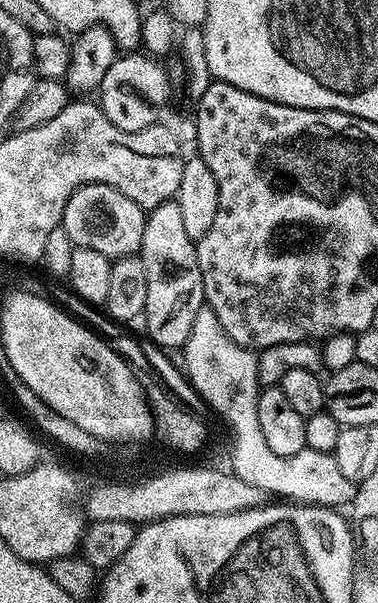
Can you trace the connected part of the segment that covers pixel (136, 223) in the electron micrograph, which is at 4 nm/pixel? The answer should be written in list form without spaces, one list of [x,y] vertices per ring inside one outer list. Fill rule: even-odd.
[[[87,183],[73,193],[70,201],[66,201],[60,226],[64,228],[66,237],[70,237],[70,241],[76,247],[98,249],[98,253],[102,253],[107,259],[114,260],[139,252],[145,218],[144,208],[130,201],[126,193],[118,193],[118,189],[110,185]]]

